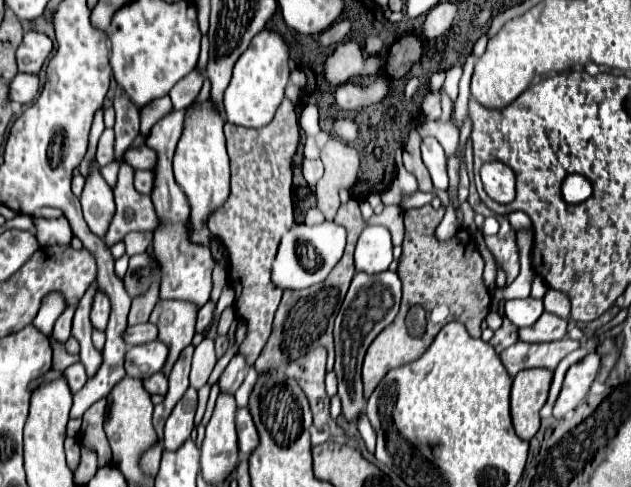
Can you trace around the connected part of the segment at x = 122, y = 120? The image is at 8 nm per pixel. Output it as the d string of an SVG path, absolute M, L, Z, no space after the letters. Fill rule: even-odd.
M119 89L115 95L115 161L121 159L121 155L129 149L133 139L139 133L139 107L129 101L127 97L121 97Z

